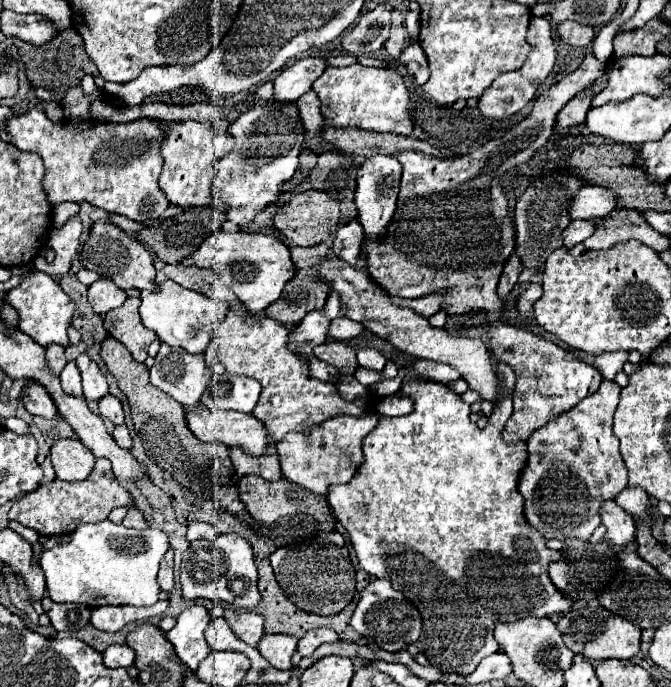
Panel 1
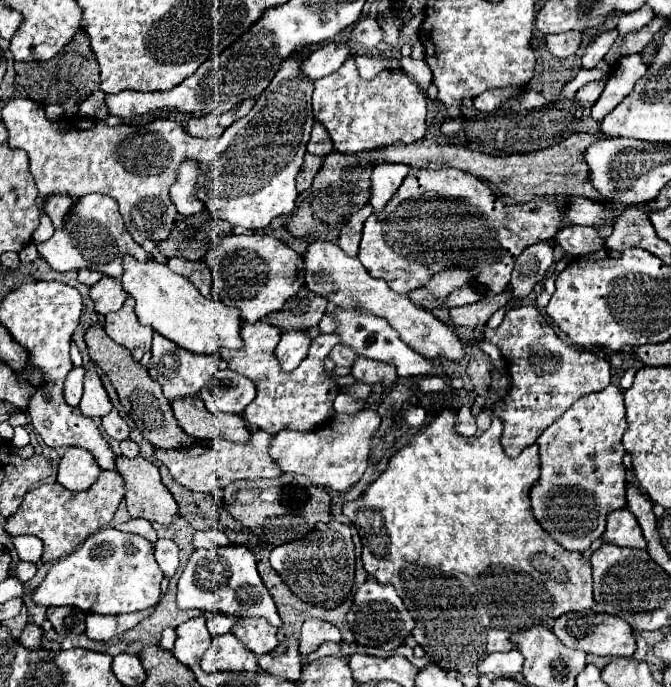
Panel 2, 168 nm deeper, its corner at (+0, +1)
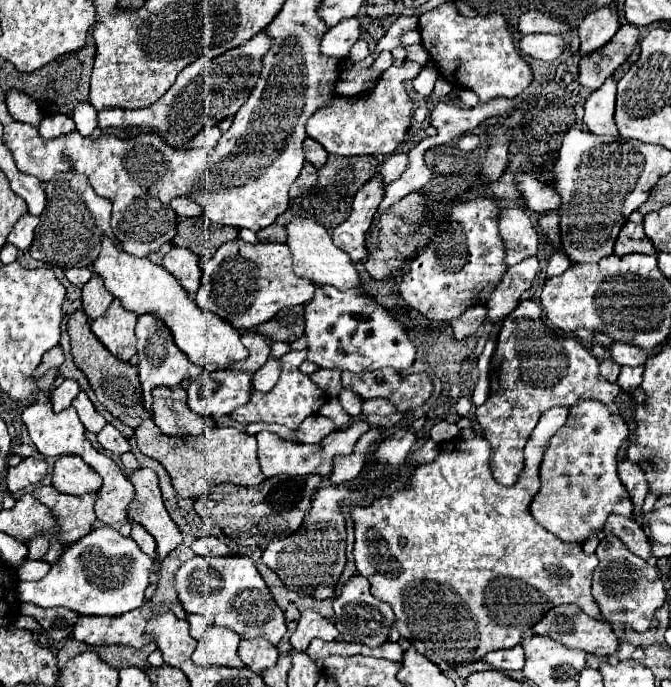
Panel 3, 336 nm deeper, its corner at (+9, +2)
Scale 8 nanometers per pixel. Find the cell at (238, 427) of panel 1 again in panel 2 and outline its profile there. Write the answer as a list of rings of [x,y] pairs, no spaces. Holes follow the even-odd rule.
[[[180,397],[172,401],[172,413],[186,435],[194,439],[228,439],[244,443],[250,439],[248,429],[244,429],[244,419],[232,413],[212,415],[200,397]]]

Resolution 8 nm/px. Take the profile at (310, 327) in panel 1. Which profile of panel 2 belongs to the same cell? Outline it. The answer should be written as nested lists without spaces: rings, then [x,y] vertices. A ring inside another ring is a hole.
[[[286,331],[276,347],[276,357],[280,361],[282,371],[294,371],[298,363],[308,355],[310,337],[306,331]]]

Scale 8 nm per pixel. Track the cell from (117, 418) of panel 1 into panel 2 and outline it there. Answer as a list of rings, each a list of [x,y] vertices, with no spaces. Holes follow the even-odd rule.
[[[114,409],[102,419],[102,427],[104,427],[106,435],[112,437],[112,439],[116,439],[116,441],[124,441],[124,439],[128,439],[130,429],[128,429],[126,421],[124,421]]]

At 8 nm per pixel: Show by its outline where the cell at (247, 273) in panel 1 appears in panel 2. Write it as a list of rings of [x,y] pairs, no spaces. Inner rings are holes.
[[[230,235],[214,243],[206,255],[212,269],[214,299],[226,307],[236,307],[246,323],[256,323],[266,315],[280,311],[284,303],[304,287],[302,257],[270,235]]]

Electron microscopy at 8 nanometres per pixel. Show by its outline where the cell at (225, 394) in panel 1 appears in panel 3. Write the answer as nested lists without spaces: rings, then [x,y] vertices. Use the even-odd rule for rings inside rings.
[[[221,370],[213,374],[199,374],[187,388],[189,408],[205,418],[231,414],[235,408],[243,406],[249,400],[249,378],[245,378],[245,374],[241,376],[243,380],[235,382],[235,374],[227,378],[227,374]]]

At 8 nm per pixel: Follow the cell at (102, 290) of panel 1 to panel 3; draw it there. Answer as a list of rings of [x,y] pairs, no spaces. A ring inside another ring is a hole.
[[[93,276],[85,286],[83,286],[83,310],[85,314],[95,320],[99,316],[103,316],[109,308],[109,304],[113,302],[113,296],[109,294],[109,290],[103,286],[103,278]]]

